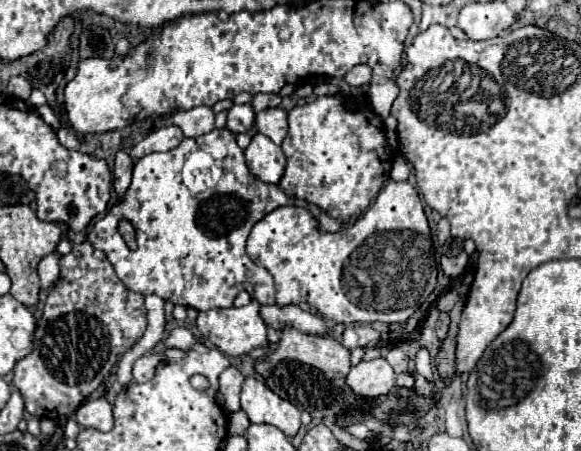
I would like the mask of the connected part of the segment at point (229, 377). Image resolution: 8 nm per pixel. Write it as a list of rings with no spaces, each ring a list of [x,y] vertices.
[[[235,367],[225,369],[219,377],[219,389],[225,395],[225,409],[231,413],[239,409],[239,391],[241,391],[243,381],[245,377]]]

